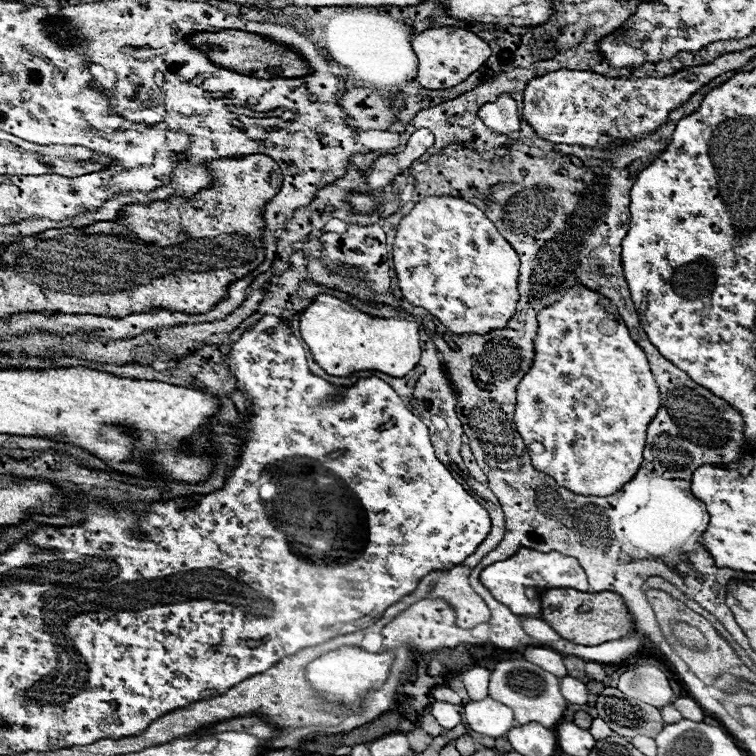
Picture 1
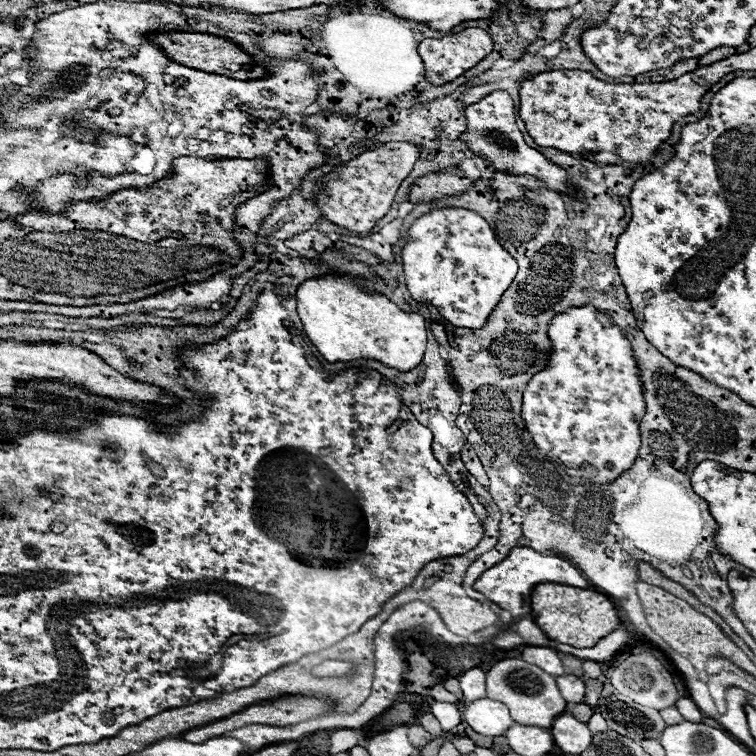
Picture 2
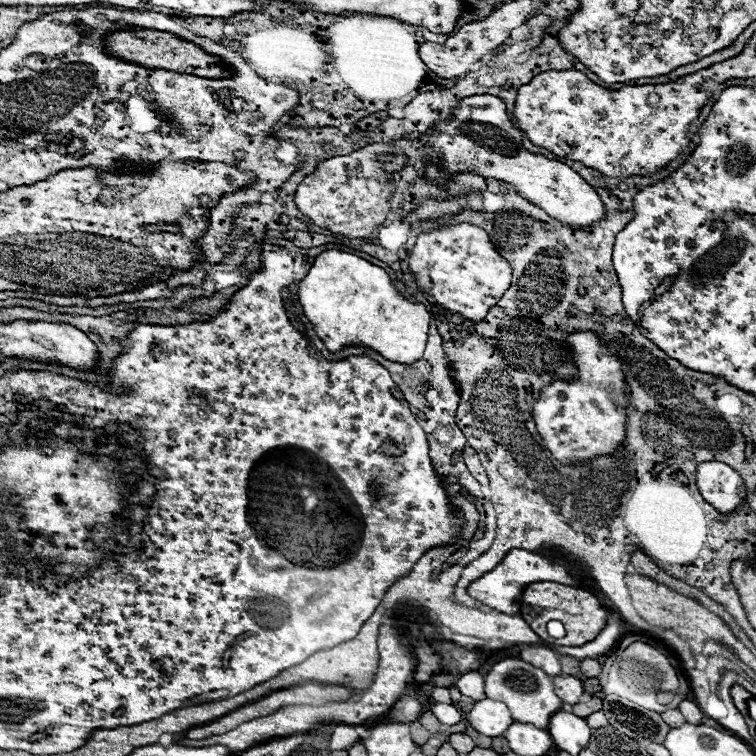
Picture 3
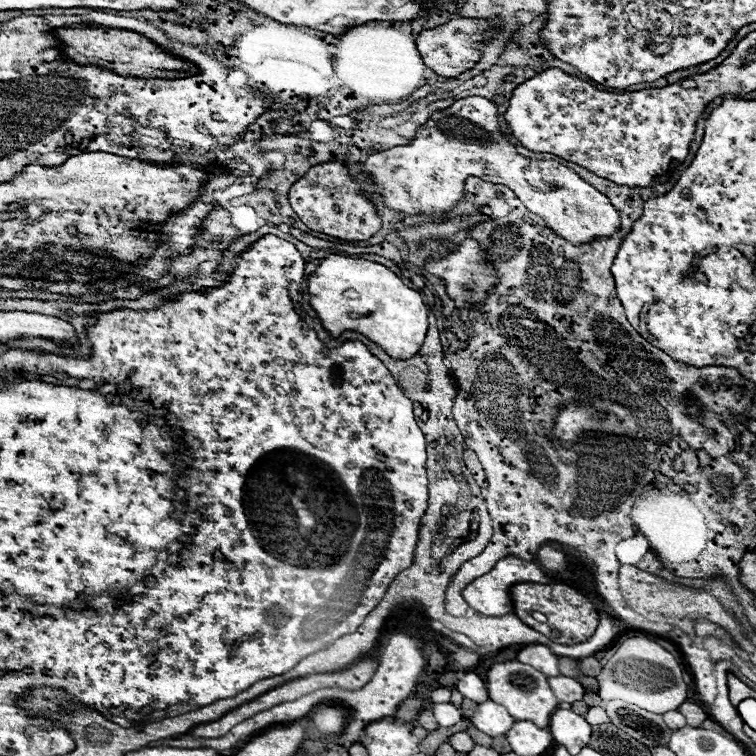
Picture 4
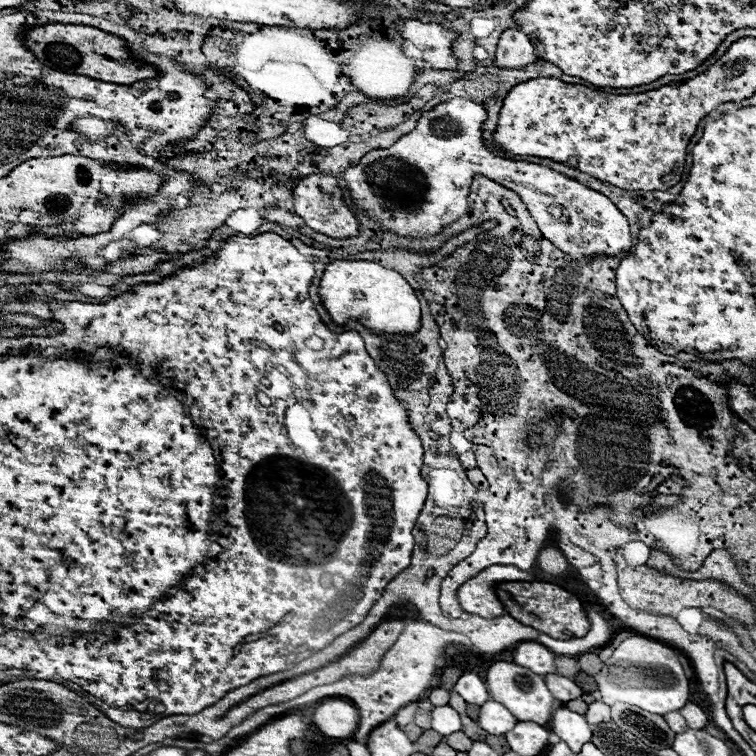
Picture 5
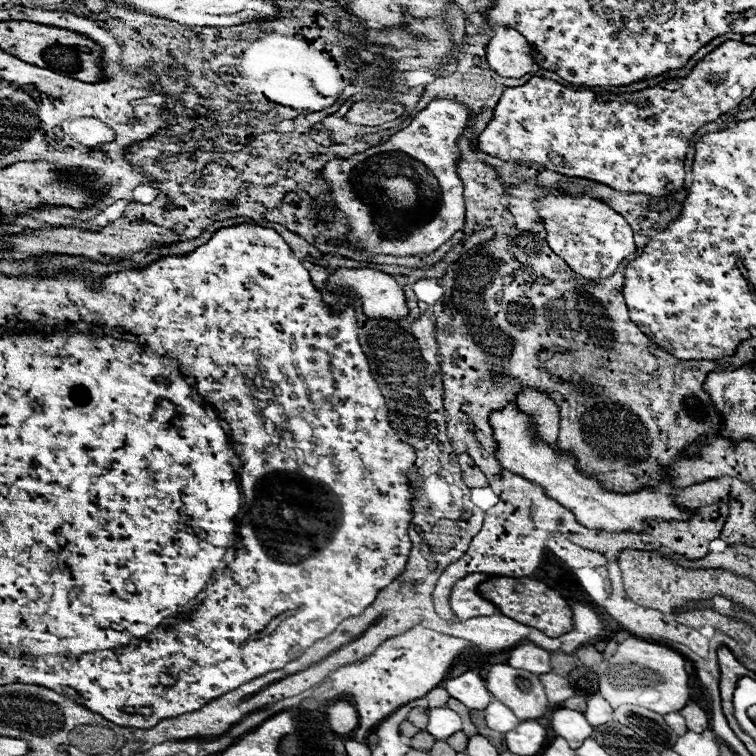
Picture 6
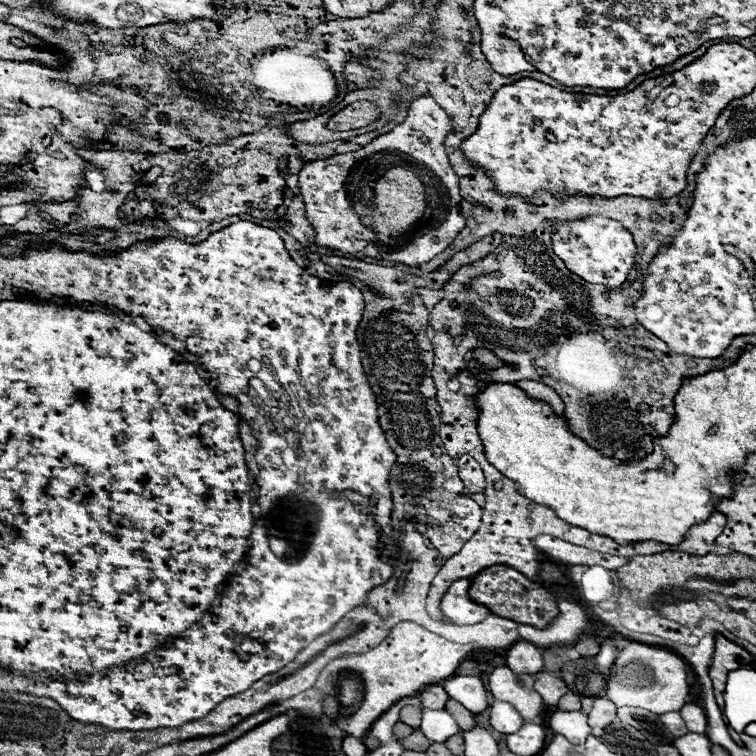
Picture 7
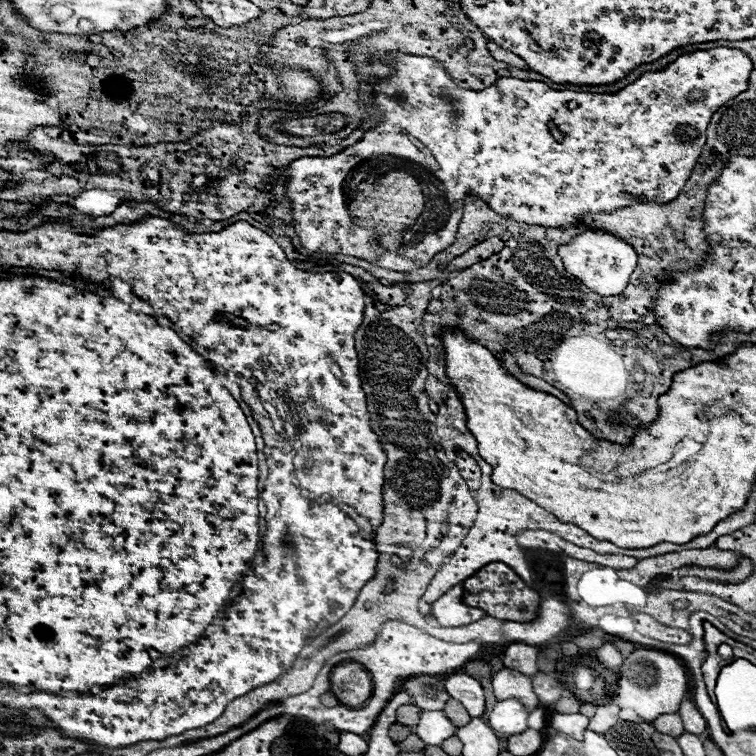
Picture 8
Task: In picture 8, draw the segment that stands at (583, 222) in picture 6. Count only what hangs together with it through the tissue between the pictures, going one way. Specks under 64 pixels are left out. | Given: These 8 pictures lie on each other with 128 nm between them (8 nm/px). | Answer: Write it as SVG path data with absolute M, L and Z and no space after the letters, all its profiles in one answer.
M586 232L578 234L574 242L568 242L566 246L558 248L558 254L562 256L566 272L576 276L584 286L588 286L592 292L600 296L616 296L622 294L628 286L628 278L636 268L636 252L630 244L622 242L620 238L614 238L610 234L602 232Z

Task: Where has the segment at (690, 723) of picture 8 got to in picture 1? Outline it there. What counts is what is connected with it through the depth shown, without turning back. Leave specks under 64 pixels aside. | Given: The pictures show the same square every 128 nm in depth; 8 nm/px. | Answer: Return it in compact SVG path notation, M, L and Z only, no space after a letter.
M676 698L676 700L674 700L674 706L676 706L676 710L680 710L680 714L682 714L686 720L702 722L702 718L704 718L704 710L702 710L692 698Z

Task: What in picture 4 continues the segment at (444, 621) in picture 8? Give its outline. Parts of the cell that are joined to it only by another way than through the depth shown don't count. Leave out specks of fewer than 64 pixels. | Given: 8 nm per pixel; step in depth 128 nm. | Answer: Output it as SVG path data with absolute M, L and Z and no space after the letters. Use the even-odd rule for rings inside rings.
M516 556L502 558L488 574L474 578L464 590L462 596L470 608L484 616L504 616L514 610L510 600L510 586L518 582L548 582L544 570L536 562L526 562ZM508 566L532 566L532 570L516 570Z

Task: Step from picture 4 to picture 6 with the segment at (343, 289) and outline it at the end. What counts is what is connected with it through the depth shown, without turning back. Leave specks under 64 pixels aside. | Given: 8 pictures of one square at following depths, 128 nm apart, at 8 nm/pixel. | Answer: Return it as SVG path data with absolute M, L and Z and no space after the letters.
M340 268L330 276L328 288L344 288L354 294L354 298L360 298L362 310L370 314L370 318L404 318L408 314L402 288L390 274L380 270Z

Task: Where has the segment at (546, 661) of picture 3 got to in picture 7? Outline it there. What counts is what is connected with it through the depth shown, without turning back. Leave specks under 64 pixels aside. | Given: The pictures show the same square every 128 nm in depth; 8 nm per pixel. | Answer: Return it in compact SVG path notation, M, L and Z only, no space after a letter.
M516 642L516 644L512 644L508 648L506 664L514 672L522 672L522 674L538 674L538 672L544 670L542 652L540 652L538 646L530 644L530 642Z

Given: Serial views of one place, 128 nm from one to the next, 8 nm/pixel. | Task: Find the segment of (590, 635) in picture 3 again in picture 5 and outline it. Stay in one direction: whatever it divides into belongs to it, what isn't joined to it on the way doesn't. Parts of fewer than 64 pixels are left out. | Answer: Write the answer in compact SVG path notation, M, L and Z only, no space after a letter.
M500 582L494 590L498 590L498 598L502 600L506 612L516 618L518 622L532 626L552 638L580 638L588 630L588 620L584 606L576 596L562 590L560 586L548 582Z

